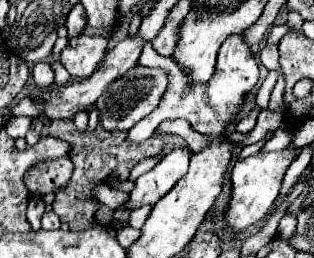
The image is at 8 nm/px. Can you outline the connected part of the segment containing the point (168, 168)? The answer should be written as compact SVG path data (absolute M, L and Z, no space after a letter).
M183 148L171 150L161 158L161 162L153 170L139 176L135 180L135 188L129 192L129 200L113 212L111 228L113 230L125 228L129 224L129 216L133 210L157 204L187 174L189 156L191 152Z

